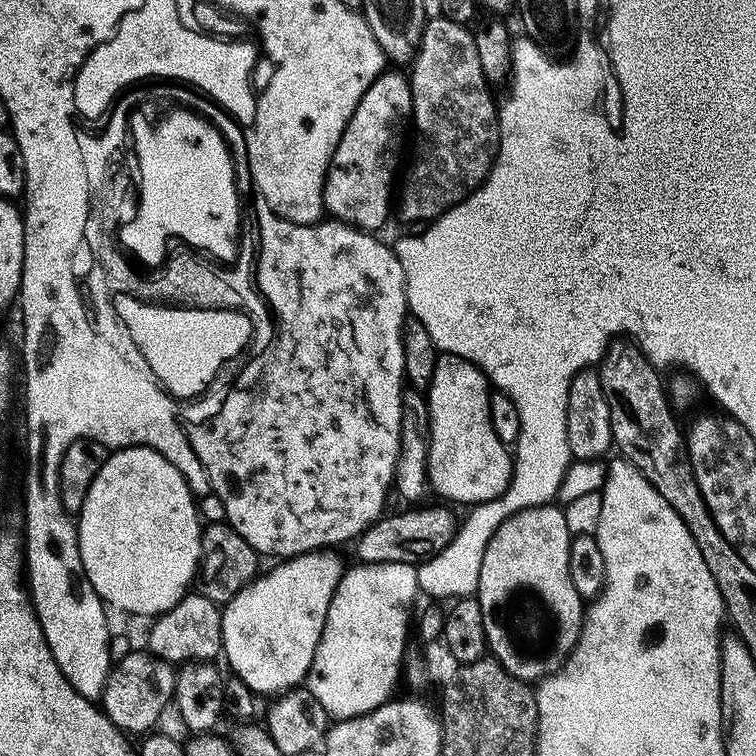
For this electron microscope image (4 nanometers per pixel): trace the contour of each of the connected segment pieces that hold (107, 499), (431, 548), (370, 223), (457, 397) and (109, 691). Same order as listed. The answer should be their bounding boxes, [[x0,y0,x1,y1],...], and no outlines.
[[78,448,205,618],[354,508,458,565],[326,70,414,234],[426,355,514,506],[104,650,178,737]]

